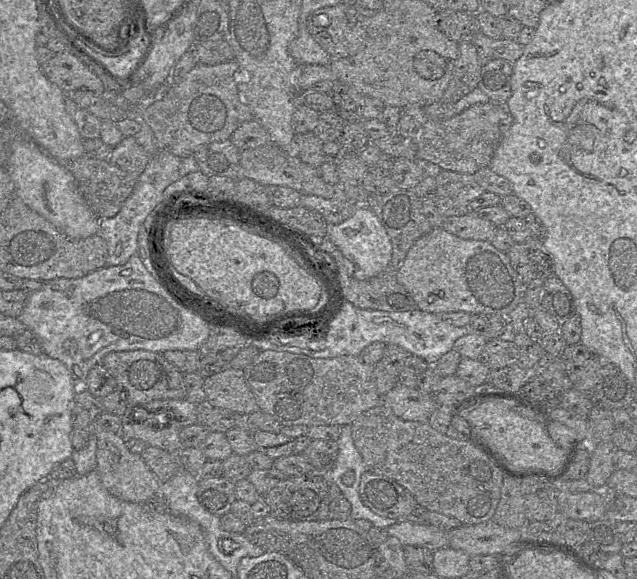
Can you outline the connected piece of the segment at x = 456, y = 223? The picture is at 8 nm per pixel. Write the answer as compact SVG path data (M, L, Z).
M469 212L463 216L443 218L442 228L462 239L491 241L498 227L489 220Z

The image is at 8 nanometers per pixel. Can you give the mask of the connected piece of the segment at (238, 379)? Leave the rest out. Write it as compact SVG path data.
M227 367L204 378L206 404L235 414L249 415L258 411L258 405L246 382L243 370Z

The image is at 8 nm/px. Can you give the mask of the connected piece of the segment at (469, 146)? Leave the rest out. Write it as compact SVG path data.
M487 102L472 105L449 119L433 120L425 114L423 107L406 106L401 108L397 133L413 145L417 161L433 163L443 171L474 175L490 165L502 139L500 124L506 110L505 104Z

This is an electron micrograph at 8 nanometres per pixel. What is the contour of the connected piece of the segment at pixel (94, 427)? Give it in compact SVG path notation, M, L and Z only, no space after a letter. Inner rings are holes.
M94 416L91 424L91 435L94 435L97 441L96 460L97 468L101 482L107 491L118 499L133 503L145 503L152 499L154 496L160 494L160 481L155 474L144 462L140 454L132 453L126 446L125 440L121 434L116 434L111 431L105 430L99 424L95 423Z

